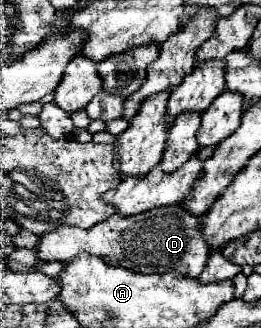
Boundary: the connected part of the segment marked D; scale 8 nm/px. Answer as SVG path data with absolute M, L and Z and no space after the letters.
M159 206L135 216L113 214L105 222L99 222L87 230L61 226L59 230L43 234L37 250L43 262L71 262L75 256L85 252L103 258L107 264L123 266L141 274L175 272L191 278L197 278L203 272L211 252L201 230L201 216L187 214L187 210L181 206Z

